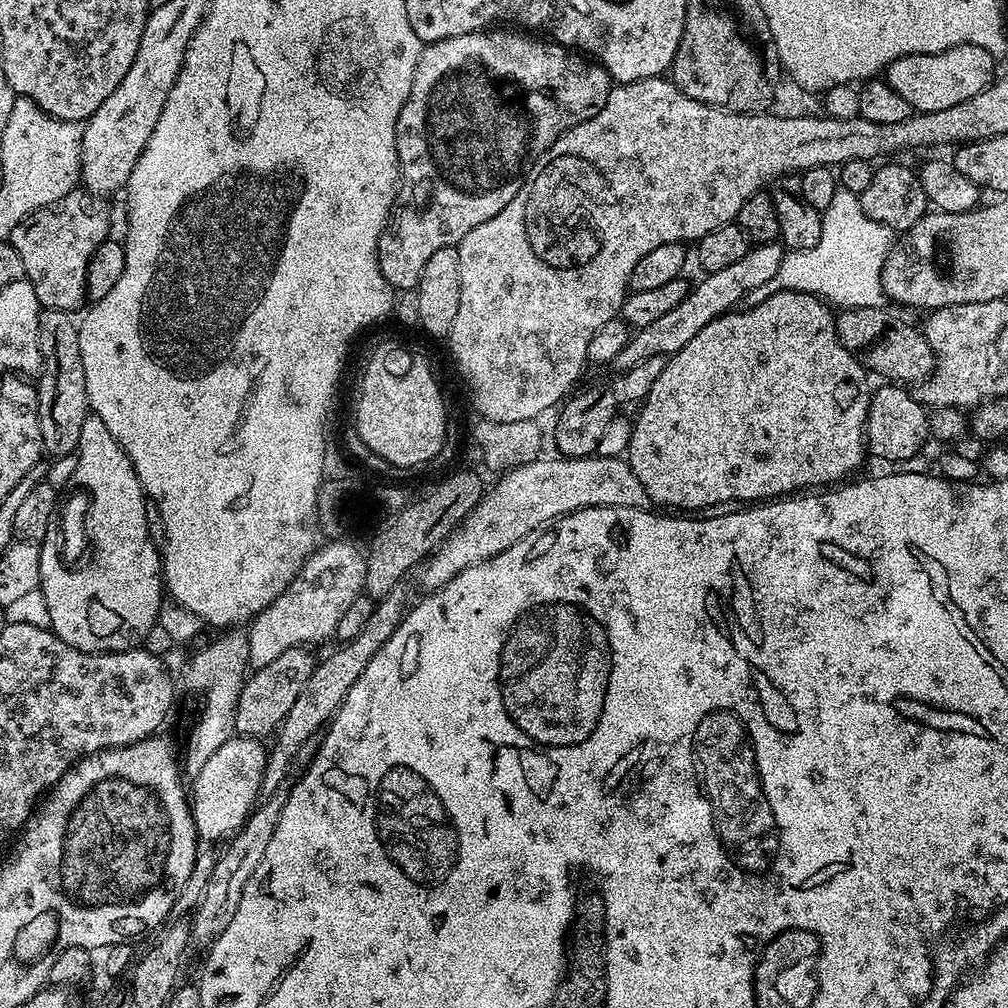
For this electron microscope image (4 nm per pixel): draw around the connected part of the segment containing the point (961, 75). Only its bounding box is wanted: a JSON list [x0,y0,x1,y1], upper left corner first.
[886,44,997,112]

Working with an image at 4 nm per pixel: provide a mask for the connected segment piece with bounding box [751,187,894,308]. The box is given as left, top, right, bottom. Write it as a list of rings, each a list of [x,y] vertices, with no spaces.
[[[837,187],[834,202],[820,217],[822,234],[818,246],[801,252],[788,252],[778,272],[764,286],[752,292],[753,301],[764,300],[774,292],[805,292],[814,294],[829,305],[844,308],[883,308],[886,304],[880,271],[892,251],[894,233],[885,224],[874,222],[862,214],[857,196]]]

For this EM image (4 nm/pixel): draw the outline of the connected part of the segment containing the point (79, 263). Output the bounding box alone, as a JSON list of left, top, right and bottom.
[10,190,110,314]

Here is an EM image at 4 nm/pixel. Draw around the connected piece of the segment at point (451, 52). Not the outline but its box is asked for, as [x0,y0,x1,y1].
[376,30,610,289]

